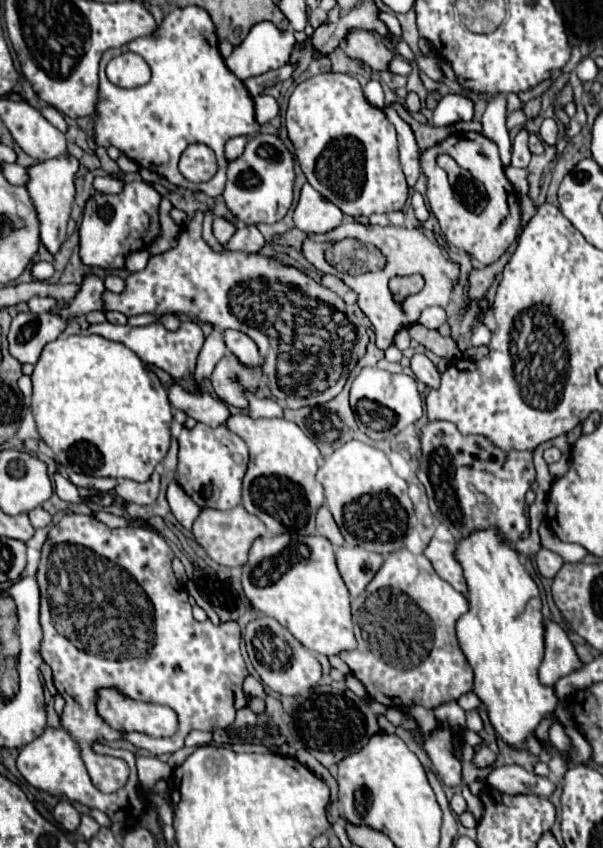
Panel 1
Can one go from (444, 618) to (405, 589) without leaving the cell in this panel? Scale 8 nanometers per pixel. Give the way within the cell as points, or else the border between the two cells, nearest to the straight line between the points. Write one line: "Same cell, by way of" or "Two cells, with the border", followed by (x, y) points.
Same cell, by way of (427, 596)

